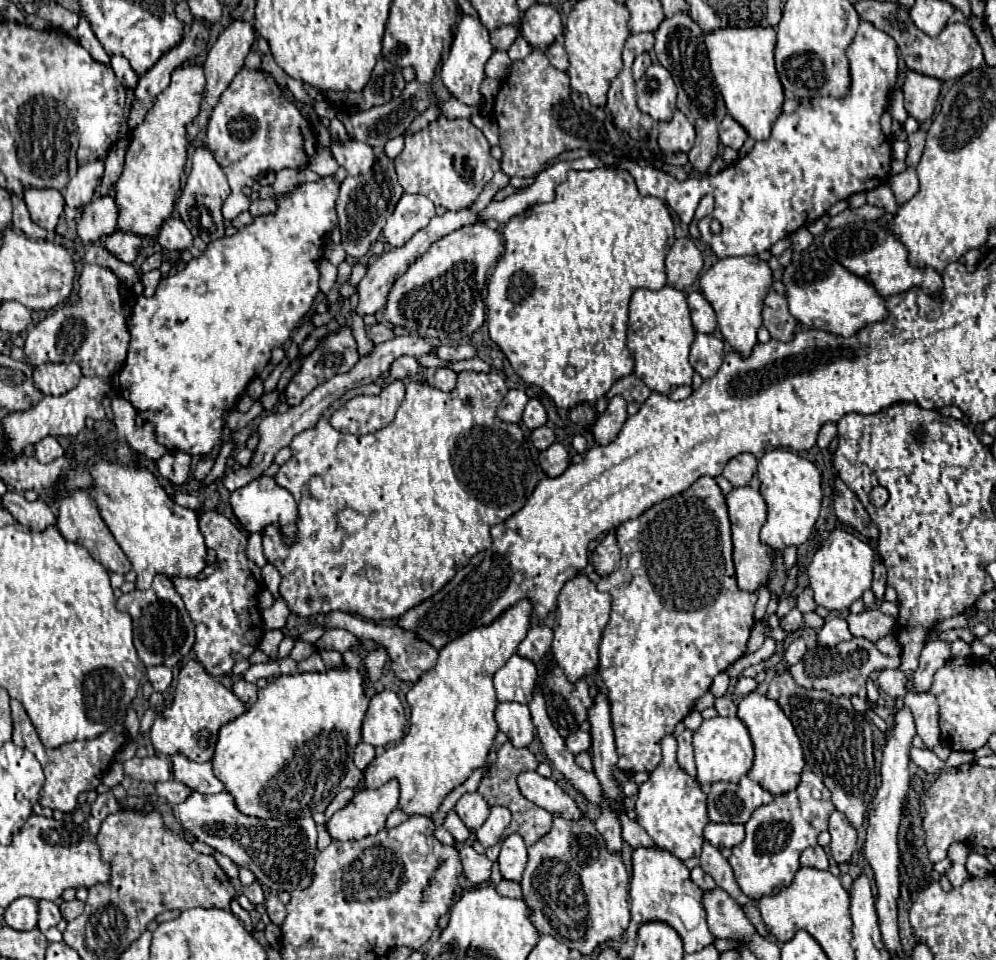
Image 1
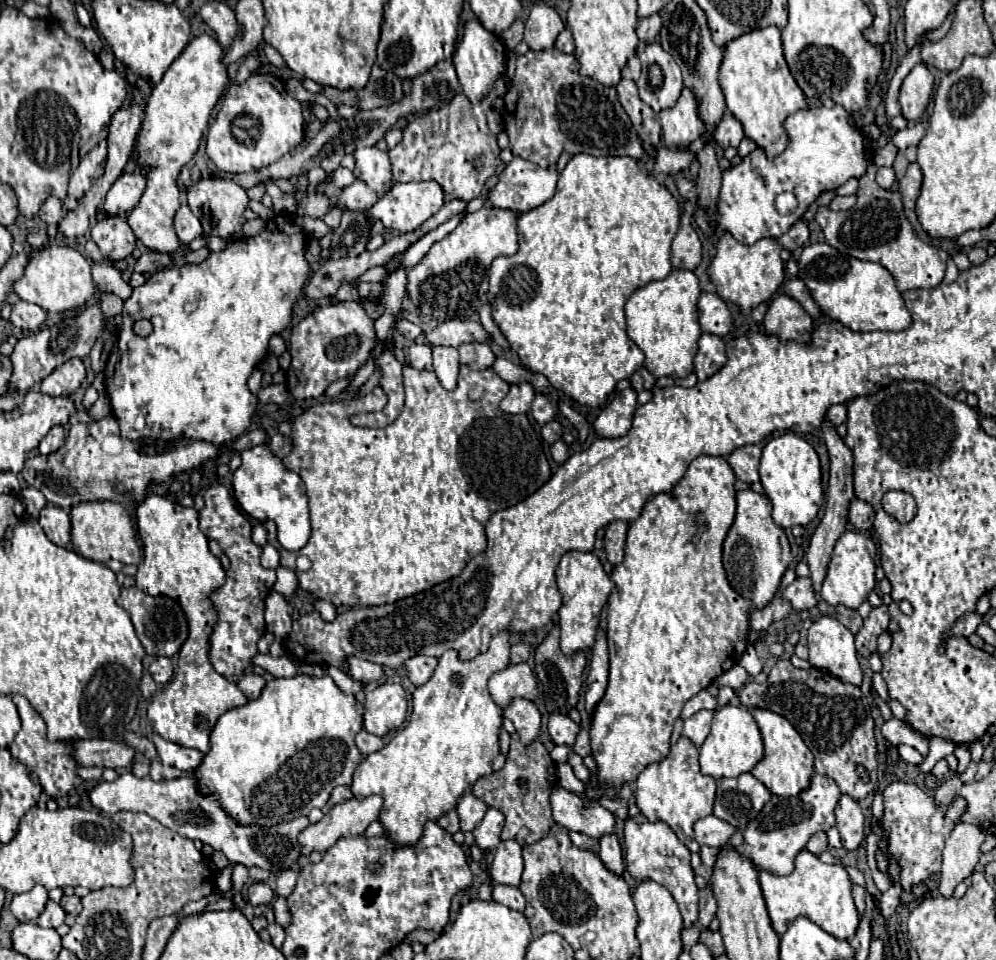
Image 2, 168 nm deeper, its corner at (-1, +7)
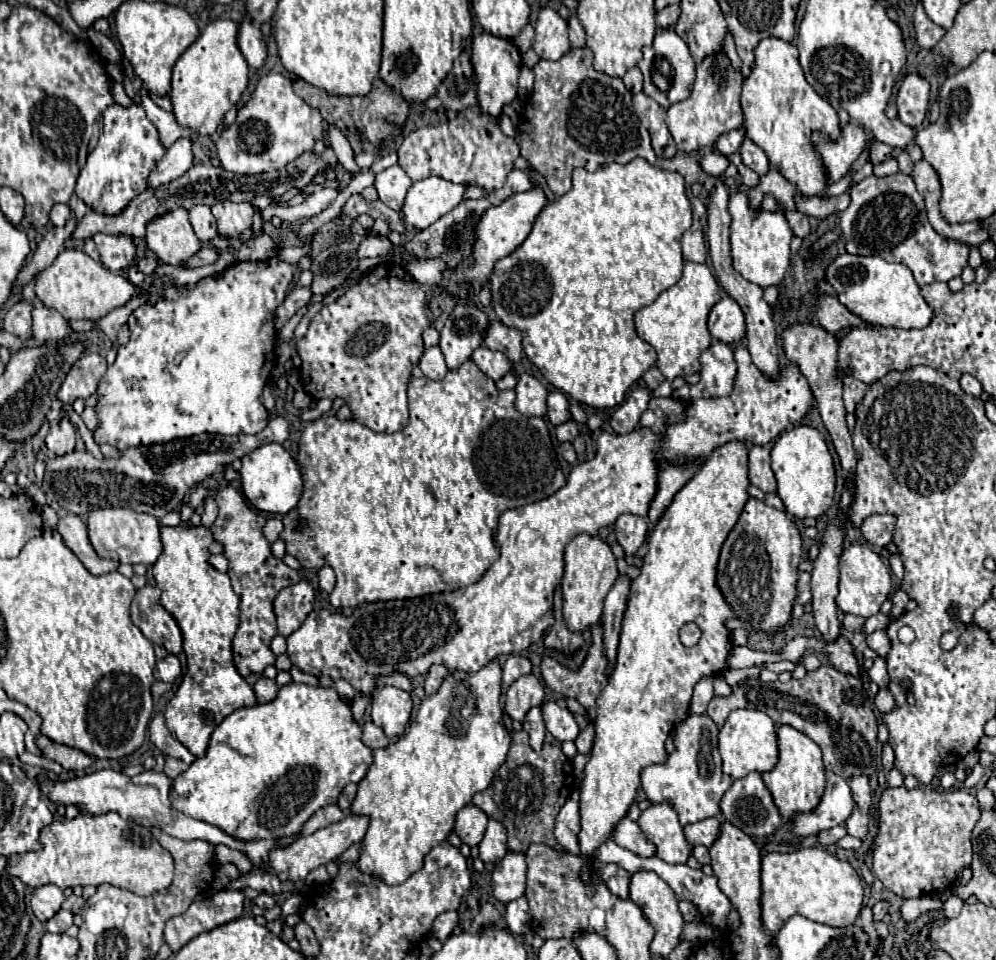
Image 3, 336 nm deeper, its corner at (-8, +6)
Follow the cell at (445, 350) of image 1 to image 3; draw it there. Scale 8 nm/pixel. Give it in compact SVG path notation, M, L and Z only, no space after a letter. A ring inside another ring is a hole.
M478 347L472 355L472 361L494 381L502 379L512 371L512 363L508 361L508 357L500 351L490 351L488 347Z

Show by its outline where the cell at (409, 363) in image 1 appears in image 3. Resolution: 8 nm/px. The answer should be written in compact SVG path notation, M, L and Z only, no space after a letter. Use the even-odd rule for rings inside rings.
M440 347L426 349L418 367L422 369L422 373L428 379L444 379L444 375L448 373L448 367L446 367L446 361L444 361L444 355L442 355Z

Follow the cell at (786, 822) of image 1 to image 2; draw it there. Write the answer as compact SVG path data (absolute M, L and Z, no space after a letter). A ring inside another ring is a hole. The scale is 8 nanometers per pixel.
M813 774L811 784L807 790L803 790L797 796L783 798L783 796L771 796L767 806L747 824L743 830L743 842L735 850L749 858L757 870L767 870L777 876L787 876L795 868L797 854L805 848L807 840L819 832L835 826L835 806L841 798L839 786L833 778L823 774Z

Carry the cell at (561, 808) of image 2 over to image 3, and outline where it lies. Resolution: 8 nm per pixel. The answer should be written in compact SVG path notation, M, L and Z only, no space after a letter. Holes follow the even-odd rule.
M624 817L620 821L620 825L614 829L612 841L618 843L620 847L624 847L624 849L636 853L638 857L654 857L656 855L654 843L650 843L646 839L646 835L642 833L642 829L638 827L638 823L630 821L628 817Z

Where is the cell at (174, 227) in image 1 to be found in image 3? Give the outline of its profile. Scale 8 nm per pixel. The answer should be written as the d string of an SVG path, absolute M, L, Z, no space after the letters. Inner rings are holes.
M194 205L190 209L190 223L192 223L194 233L198 235L200 241L210 241L212 237L218 235L216 219L208 205Z

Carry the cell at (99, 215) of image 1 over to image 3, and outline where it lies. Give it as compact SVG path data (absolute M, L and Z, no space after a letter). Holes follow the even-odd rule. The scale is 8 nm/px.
M178 139L164 155L164 159L156 165L156 169L148 177L148 187L156 189L162 183L170 183L172 179L182 177L194 165L192 139Z

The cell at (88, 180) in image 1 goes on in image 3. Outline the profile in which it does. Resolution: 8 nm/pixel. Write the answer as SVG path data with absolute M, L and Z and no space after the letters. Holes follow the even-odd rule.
M112 103L102 115L102 135L98 139L98 145L88 155L88 161L80 171L76 185L78 199L102 215L114 215L114 211L122 211L130 199L148 187L148 175L164 157L164 153L166 147L160 143L156 127L148 121L140 105L132 103L130 107L122 107L118 103Z

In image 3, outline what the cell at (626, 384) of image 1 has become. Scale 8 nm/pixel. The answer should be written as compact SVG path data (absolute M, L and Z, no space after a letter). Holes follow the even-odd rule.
M658 367L648 369L648 371L646 371L646 375L644 375L642 379L646 381L646 385L648 385L648 389L650 389L650 391L652 391L652 389L656 389L662 381L666 381L666 377L660 373L660 369L658 369Z

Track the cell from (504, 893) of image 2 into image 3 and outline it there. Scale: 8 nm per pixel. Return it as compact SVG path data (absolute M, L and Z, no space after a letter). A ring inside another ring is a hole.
M524 897L506 905L506 923L514 935L524 935L530 929L530 911L528 901Z

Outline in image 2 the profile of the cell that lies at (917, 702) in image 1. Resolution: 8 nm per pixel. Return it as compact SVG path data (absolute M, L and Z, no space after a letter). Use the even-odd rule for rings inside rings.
M929 738L929 754L925 758L925 762L921 764L921 770L923 772L931 772L931 768L935 766L937 760L949 756L953 752L955 744L949 742L949 740L943 740L943 738Z

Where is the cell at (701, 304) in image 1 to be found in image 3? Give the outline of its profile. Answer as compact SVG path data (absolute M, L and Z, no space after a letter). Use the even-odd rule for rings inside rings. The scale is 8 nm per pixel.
M724 295L710 311L708 317L708 329L710 335L722 343L738 343L746 335L746 323L744 313L740 305L730 297Z

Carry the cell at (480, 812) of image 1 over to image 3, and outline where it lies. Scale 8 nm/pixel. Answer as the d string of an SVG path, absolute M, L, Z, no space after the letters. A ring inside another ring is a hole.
M470 803L456 815L454 831L458 833L462 843L466 843L468 847L474 847L482 841L482 835L486 831L486 823L488 823L486 813Z

